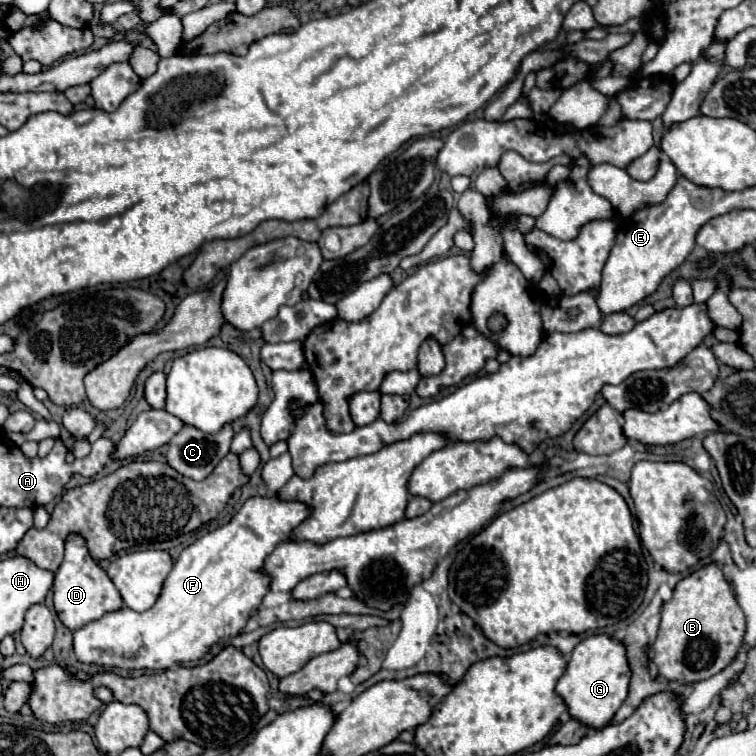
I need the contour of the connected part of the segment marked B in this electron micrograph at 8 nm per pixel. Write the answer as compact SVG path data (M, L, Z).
M712 563L690 573L676 585L674 597L662 607L658 637L652 645L652 661L658 667L658 677L678 681L682 685L710 679L734 661L742 647L744 633L744 613L740 611L722 569Z

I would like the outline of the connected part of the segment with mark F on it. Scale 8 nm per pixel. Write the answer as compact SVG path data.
M252 497L244 503L244 507L232 517L230 523L218 527L216 531L206 533L196 543L186 547L176 559L172 571L168 573L162 593L152 609L138 613L128 607L120 611L112 611L102 619L96 619L82 629L74 631L74 653L80 663L86 665L102 665L102 667L120 667L120 669L170 669L176 663L198 661L206 655L206 651L224 637L236 637L250 613L262 603L262 597L268 593L268 575L260 571L266 555L270 551L290 539L292 529L300 525L308 517L308 507L300 501L278 501L276 497Z

